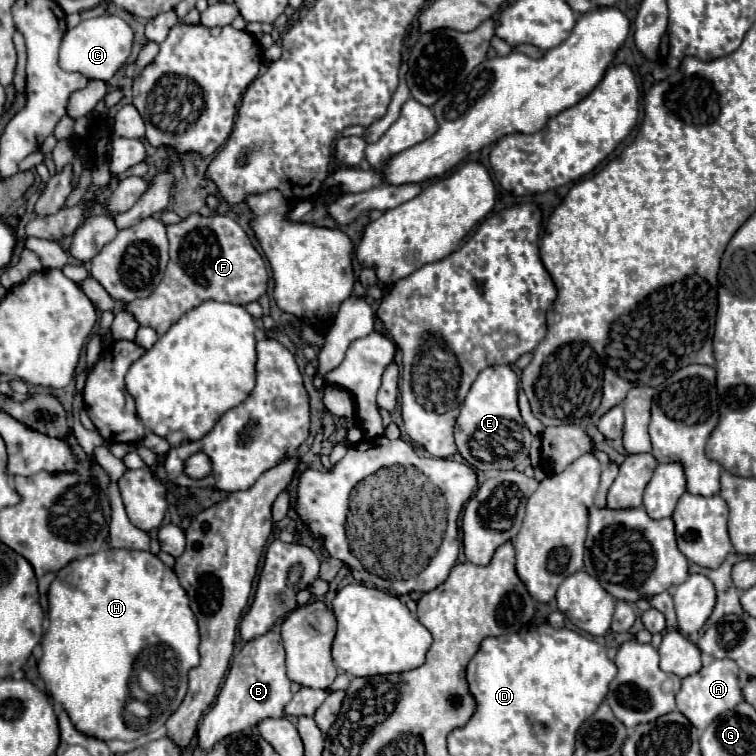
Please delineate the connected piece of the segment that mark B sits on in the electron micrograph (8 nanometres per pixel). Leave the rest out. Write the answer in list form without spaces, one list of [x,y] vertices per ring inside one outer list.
[[[267,631],[253,641],[245,643],[245,647],[237,653],[231,663],[229,675],[217,695],[217,703],[205,713],[201,727],[197,731],[199,747],[209,751],[215,743],[225,739],[227,735],[245,731],[257,725],[263,717],[281,717],[285,703],[291,699],[291,681],[285,673],[285,651],[283,641],[277,631]]]

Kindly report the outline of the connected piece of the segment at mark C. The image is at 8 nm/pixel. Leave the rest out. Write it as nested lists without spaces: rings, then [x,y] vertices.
[[[99,15],[81,21],[77,27],[67,29],[59,49],[59,65],[65,71],[77,71],[87,79],[109,81],[129,59],[133,45],[133,29],[117,15]]]

